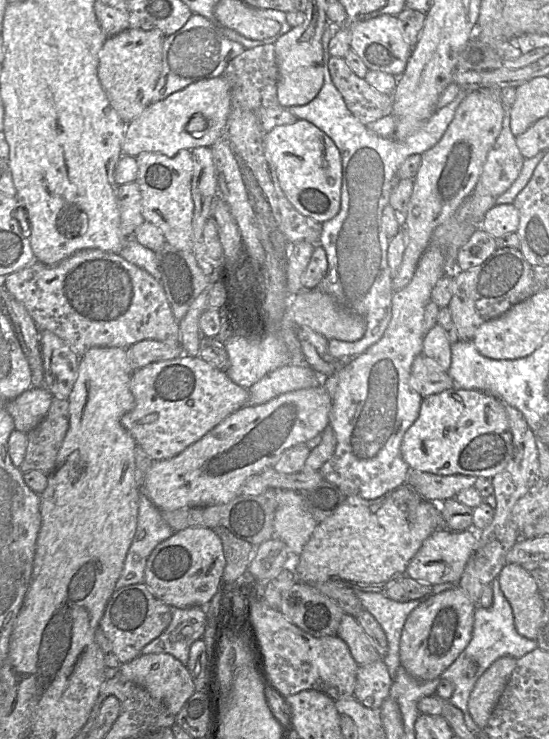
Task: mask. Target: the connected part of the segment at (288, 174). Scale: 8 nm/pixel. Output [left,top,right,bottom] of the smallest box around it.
[264,120,342,223]

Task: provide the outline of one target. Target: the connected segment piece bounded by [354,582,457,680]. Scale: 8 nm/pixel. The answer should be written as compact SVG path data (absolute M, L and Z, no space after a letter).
M450 582L432 585L428 595L420 599L408 600L405 603L391 600L384 593L354 590L363 608L377 620L386 634L388 650L382 659L392 680L396 677L401 666L399 656L400 638L408 615L431 595L439 594L455 586L457 586L455 583Z

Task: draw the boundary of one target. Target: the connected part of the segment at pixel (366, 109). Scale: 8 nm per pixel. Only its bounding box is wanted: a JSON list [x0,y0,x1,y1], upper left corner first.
[328,57,392,125]

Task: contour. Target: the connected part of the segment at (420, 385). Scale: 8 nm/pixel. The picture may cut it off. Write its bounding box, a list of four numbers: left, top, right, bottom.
[411,355,455,397]

